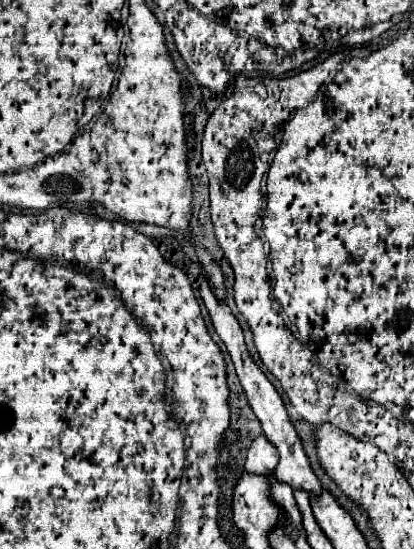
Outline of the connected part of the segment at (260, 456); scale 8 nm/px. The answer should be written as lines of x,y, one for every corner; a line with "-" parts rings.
256,437
248,449
246,455
246,471
256,475
266,475
278,465
278,451
272,443
266,441
266,437

